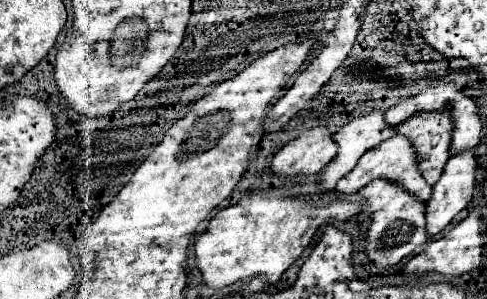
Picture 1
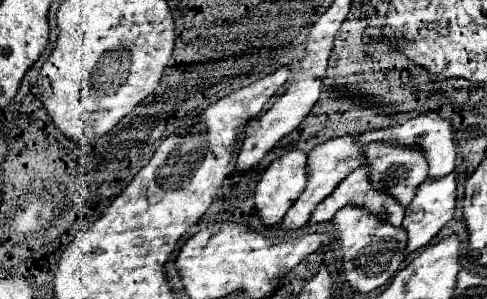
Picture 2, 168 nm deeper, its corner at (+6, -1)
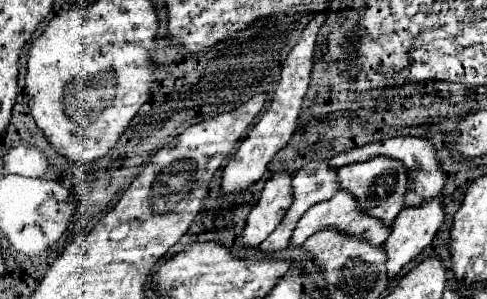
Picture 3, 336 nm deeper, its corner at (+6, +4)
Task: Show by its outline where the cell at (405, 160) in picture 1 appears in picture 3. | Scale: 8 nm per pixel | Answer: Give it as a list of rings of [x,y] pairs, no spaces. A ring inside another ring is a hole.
[[[339,189],[337,195],[331,197],[329,201],[321,201],[317,205],[313,205],[313,209],[309,209],[309,213],[305,213],[305,217],[301,217],[301,221],[297,223],[297,229],[293,231],[291,245],[303,245],[313,233],[317,233],[323,227],[337,227],[345,233],[365,237],[373,245],[381,245],[381,241],[385,241],[391,233],[391,227],[381,225],[381,221],[377,221],[377,217],[365,217],[365,213],[357,213],[357,201],[353,201],[353,195],[345,193],[345,189]]]

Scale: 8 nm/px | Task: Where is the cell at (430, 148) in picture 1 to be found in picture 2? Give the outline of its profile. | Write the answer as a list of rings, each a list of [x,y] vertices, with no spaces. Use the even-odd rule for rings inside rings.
[[[369,144],[363,148],[363,156],[365,156],[365,164],[369,166],[369,182],[373,184],[375,190],[379,192],[389,192],[403,208],[409,206],[409,202],[413,200],[417,186],[421,182],[425,182],[425,156],[421,154],[421,150],[413,148],[405,148],[405,146],[389,146],[389,144]]]

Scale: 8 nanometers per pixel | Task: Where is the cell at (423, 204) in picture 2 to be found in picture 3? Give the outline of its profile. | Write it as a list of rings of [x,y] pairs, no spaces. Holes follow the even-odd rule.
[[[437,195],[433,201],[425,201],[425,205],[417,205],[417,209],[403,209],[397,219],[393,221],[393,231],[385,243],[387,249],[387,273],[389,279],[395,277],[403,265],[413,261],[435,237],[437,229],[445,221],[445,211],[443,211],[443,195]]]

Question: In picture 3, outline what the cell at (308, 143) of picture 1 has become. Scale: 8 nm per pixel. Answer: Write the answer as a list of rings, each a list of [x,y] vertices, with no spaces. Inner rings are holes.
[[[283,169],[275,171],[271,179],[265,181],[261,197],[257,205],[251,209],[247,217],[247,225],[243,231],[243,243],[247,247],[261,245],[271,231],[281,223],[283,215],[293,203],[293,171]]]

